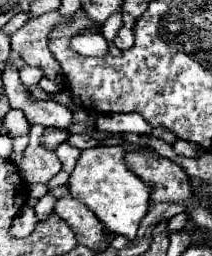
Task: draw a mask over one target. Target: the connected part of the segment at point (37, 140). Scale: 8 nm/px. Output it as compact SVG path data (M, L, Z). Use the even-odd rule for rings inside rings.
M33 125L29 131L29 145L25 149L25 161L29 161L31 167L35 167L35 169L19 171L27 183L47 183L61 169L61 161L57 159L57 153L43 147L43 143L41 143L43 131L45 131L45 127L41 127L41 125Z

